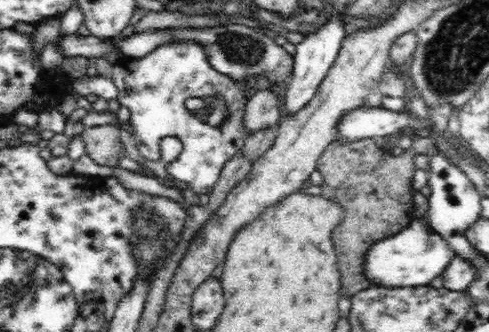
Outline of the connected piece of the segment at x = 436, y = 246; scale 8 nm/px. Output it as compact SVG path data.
M417 220L411 221L399 232L385 239L373 243L368 249L364 263L365 277L373 281L373 286L385 286L389 288L400 288L401 286L424 286L432 279L439 277L446 267L456 256L455 251L437 232L429 225Z

